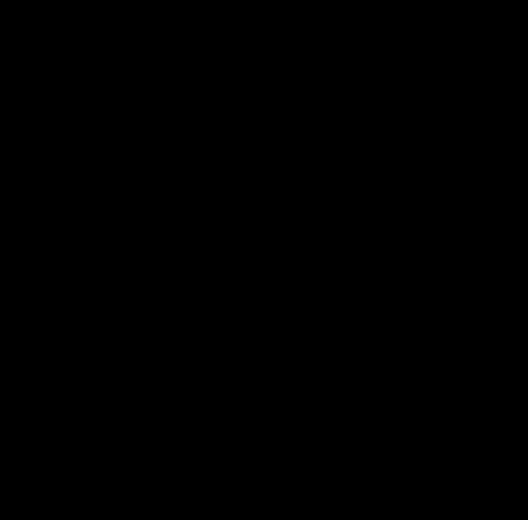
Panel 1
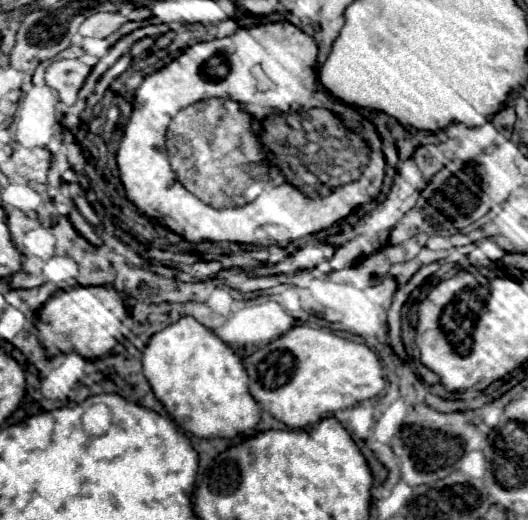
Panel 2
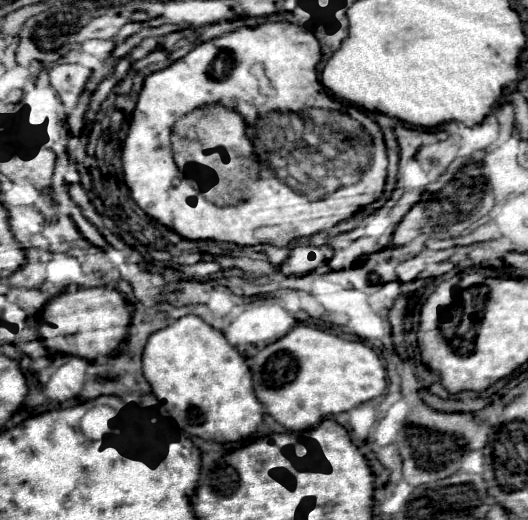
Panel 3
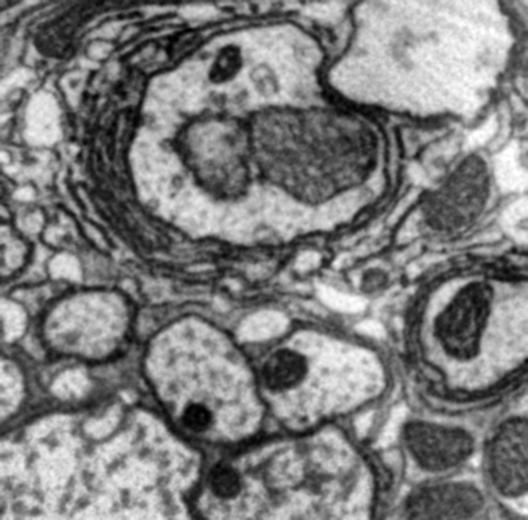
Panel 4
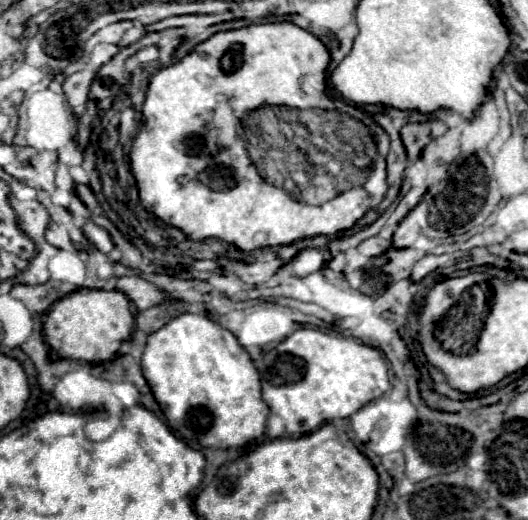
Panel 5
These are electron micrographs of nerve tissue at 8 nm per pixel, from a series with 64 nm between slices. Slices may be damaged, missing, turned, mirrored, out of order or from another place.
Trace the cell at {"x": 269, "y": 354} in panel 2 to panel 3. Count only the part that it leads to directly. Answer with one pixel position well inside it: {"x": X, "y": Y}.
{"x": 300, "y": 381}

